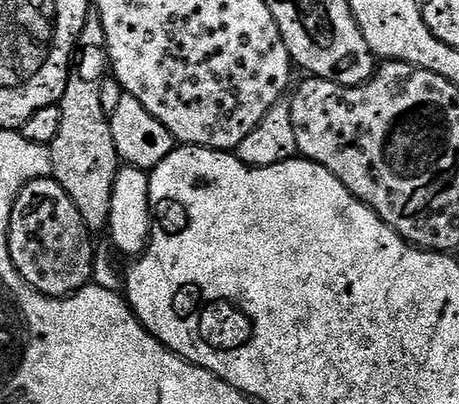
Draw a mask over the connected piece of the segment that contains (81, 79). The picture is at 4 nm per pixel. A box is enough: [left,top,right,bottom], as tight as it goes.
[50,38,122,233]

